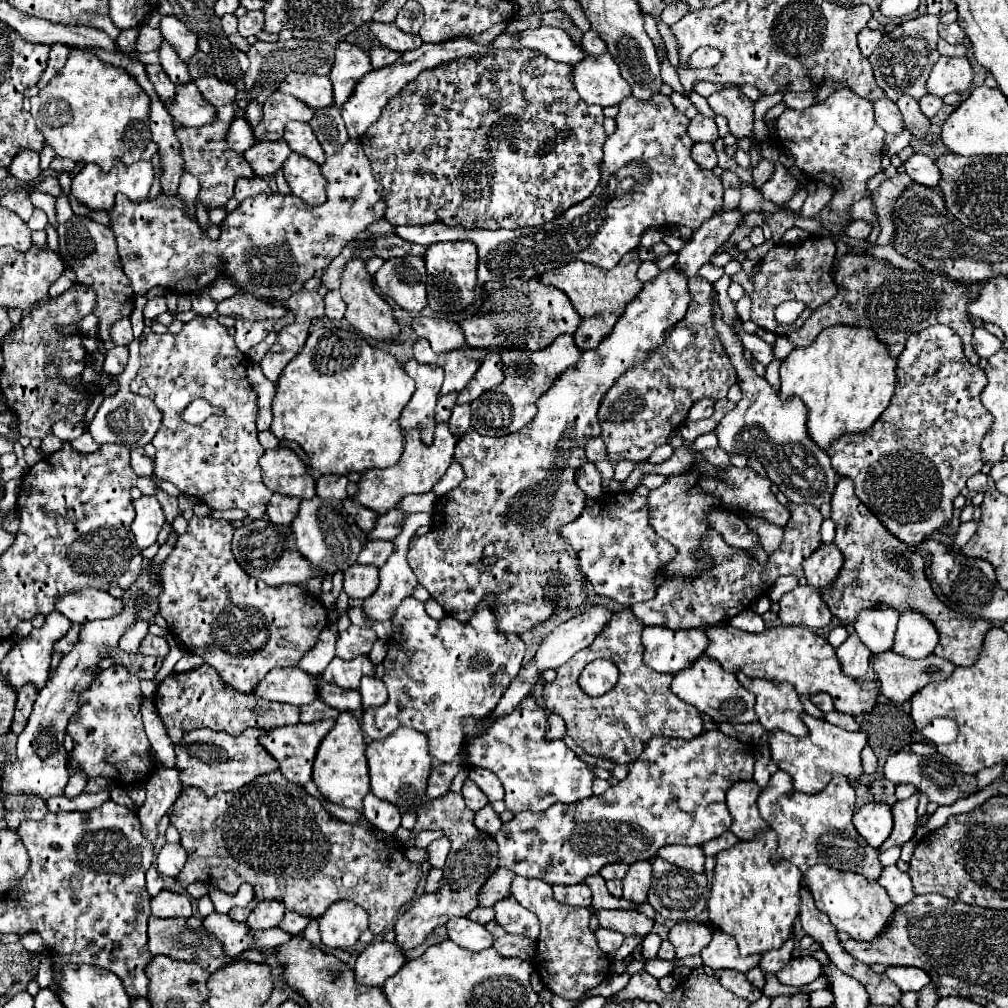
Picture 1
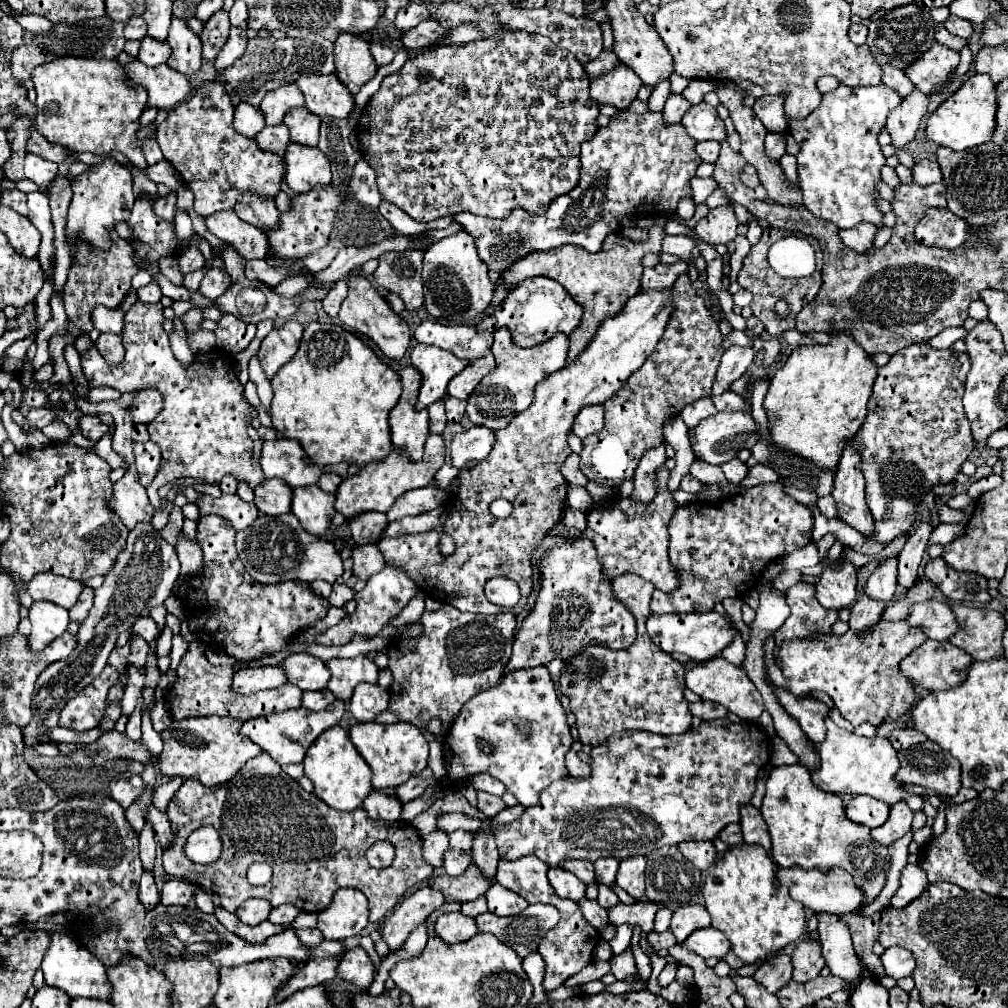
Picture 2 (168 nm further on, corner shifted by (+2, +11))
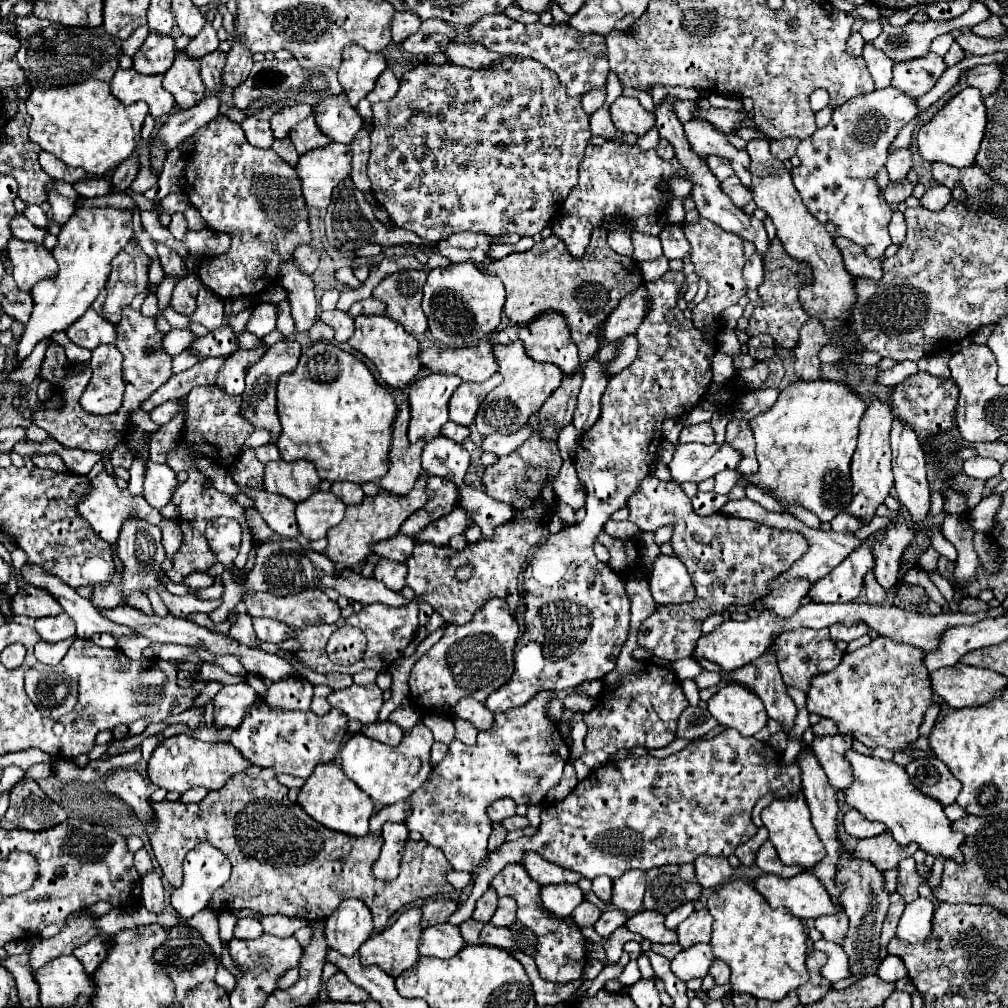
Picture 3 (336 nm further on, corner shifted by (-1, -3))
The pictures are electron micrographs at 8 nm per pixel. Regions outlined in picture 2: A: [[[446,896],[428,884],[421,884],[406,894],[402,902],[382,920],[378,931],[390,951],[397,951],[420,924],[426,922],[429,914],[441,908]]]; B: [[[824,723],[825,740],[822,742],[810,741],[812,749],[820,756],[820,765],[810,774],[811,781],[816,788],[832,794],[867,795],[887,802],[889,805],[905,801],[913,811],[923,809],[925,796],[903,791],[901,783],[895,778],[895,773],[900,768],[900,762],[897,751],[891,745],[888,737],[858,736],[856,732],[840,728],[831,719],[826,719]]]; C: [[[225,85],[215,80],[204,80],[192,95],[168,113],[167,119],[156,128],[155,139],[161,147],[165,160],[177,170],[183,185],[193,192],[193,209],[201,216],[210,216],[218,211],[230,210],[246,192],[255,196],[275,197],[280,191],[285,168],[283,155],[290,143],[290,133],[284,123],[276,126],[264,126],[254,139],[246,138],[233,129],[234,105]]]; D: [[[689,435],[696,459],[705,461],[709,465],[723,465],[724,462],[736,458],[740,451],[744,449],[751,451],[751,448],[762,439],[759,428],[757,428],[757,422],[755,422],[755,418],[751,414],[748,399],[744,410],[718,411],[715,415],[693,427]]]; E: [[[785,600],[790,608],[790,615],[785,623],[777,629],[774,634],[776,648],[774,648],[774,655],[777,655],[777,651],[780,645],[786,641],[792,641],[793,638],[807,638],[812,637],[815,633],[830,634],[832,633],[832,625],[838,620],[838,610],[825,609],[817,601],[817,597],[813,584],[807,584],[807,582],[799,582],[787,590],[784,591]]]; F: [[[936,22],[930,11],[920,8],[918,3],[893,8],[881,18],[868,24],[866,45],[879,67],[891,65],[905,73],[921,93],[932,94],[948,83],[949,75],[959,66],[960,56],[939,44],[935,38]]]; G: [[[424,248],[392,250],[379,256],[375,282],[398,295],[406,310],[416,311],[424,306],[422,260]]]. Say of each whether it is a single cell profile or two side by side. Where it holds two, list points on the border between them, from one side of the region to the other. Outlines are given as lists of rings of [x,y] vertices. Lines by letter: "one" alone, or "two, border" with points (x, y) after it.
A: one
B: one
C: two, border (254, 139), (263, 150), (270, 151), (281, 157)
D: one
E: one
F: two, border (935, 40), (920, 56), (905, 72)
G: one

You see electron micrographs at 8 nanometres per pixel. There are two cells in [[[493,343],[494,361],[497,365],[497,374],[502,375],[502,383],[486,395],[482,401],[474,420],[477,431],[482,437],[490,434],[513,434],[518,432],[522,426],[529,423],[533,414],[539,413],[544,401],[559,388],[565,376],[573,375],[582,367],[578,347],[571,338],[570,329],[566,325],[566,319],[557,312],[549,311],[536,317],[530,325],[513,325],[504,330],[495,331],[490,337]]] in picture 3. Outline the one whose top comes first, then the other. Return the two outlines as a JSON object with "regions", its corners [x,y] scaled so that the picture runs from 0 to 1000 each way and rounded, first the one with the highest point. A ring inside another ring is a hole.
{"regions":[[[[545,309],[532,314],[532,317],[527,318],[526,322],[509,322],[500,327],[491,328],[486,334],[487,340],[505,341],[511,338],[520,340],[522,351],[536,360],[551,361],[561,373],[568,372],[577,364],[575,359],[573,344],[566,335],[565,326],[562,322],[562,316],[553,310]]],[[[517,338],[489,342],[493,371],[498,372],[498,380],[482,392],[470,417],[473,428],[478,434],[486,431],[509,431],[525,420],[529,411],[535,410],[540,398],[555,385],[561,372],[551,361],[536,360],[528,357],[521,349]]]]}

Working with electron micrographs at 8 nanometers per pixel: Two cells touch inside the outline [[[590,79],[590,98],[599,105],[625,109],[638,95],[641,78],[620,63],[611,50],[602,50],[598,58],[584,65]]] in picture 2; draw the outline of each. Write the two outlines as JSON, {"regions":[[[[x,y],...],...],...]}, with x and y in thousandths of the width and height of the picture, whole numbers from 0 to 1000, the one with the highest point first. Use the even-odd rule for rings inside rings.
{"regions":[[[[597,50],[593,58],[579,64],[579,66],[584,78],[590,78],[596,75],[596,73],[600,73],[600,71],[610,67],[614,63],[615,61],[608,51]]],[[[614,63],[593,77],[585,78],[585,97],[594,104],[620,108],[628,102],[637,84],[636,77],[626,67]]]]}

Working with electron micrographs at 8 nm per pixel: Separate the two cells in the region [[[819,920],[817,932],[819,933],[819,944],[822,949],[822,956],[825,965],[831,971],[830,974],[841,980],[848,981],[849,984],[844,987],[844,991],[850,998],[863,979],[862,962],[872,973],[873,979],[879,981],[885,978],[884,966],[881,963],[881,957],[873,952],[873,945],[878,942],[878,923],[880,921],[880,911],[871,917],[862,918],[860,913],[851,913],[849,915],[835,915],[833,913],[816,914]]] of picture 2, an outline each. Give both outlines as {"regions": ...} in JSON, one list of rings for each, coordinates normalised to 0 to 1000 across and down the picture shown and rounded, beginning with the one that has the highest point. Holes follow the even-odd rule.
{"regions":[[[[873,904],[862,911],[855,911],[852,905],[833,908],[833,914],[841,919],[848,945],[850,945],[851,951],[856,952],[858,958],[861,959],[866,971],[872,973],[874,970],[878,970],[880,966],[874,955],[874,949],[866,944],[866,938],[871,935]]],[[[813,906],[810,910],[813,913],[810,923],[813,926],[812,935],[818,957],[824,967],[842,974],[837,983],[843,990],[850,977],[858,971],[854,959],[856,952],[851,951],[841,919],[833,914],[833,908]]]]}

